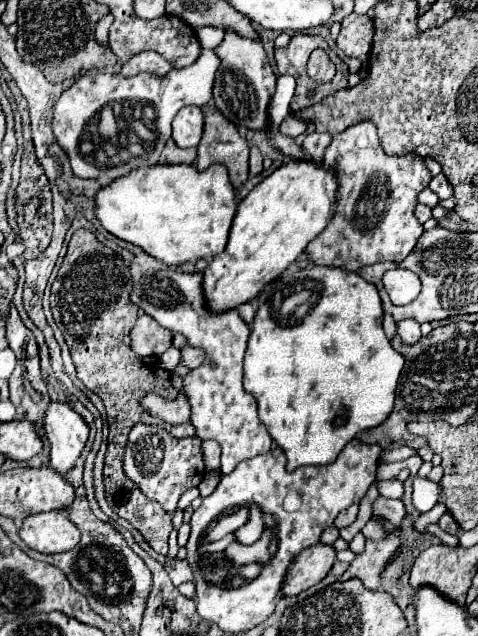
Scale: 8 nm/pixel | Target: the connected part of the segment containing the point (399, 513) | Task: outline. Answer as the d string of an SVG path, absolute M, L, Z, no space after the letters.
M378 497L374 501L374 515L382 515L386 517L390 523L394 523L394 527L402 527L404 517L408 515L404 509L404 503L400 499L386 499L386 497Z

